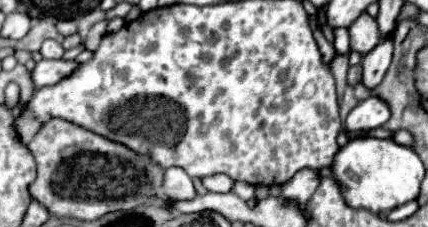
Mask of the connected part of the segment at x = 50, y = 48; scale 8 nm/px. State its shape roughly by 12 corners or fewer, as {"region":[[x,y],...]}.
{"region":[[47,39],[41,45],[43,59],[61,59],[63,47]]}

